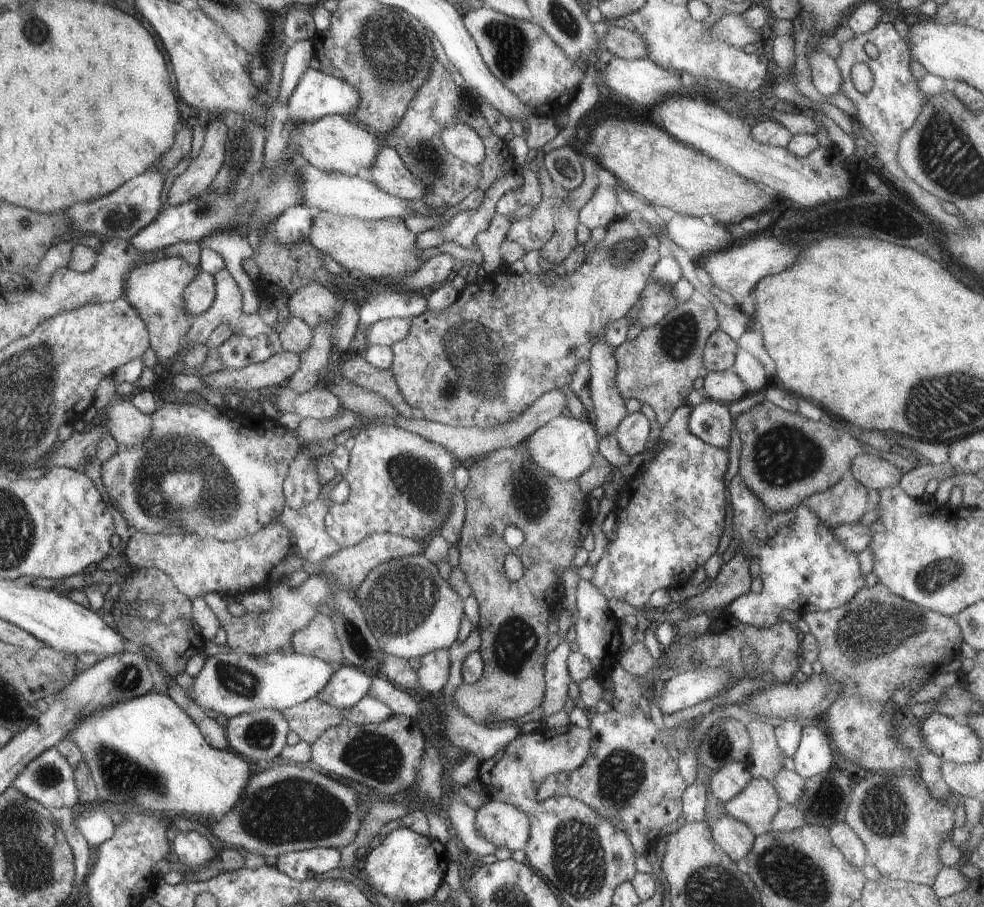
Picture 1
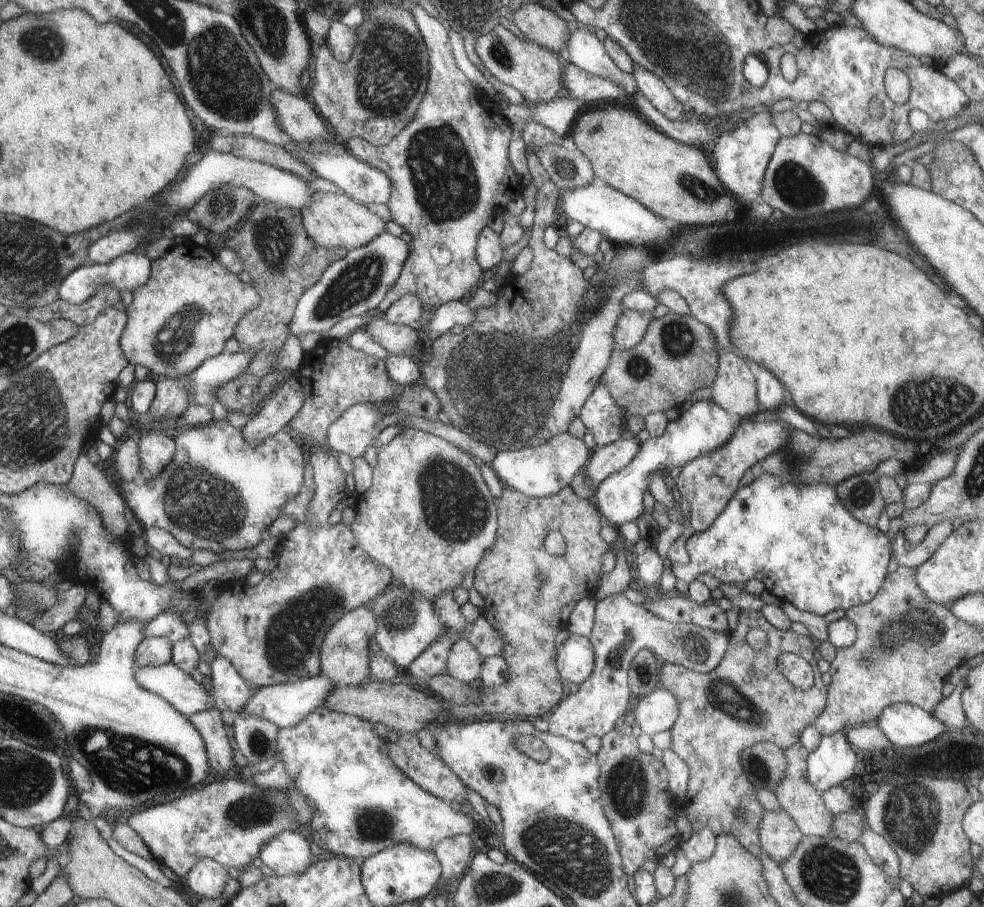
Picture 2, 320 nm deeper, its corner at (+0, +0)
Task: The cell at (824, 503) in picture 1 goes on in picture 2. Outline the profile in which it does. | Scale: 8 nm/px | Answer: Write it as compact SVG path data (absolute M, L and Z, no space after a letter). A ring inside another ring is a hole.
M863 473L844 480L835 487L840 502L861 524L876 527L887 508L878 488L877 473Z

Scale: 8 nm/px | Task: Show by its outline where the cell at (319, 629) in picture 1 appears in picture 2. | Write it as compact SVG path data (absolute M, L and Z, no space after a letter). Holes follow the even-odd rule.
M362 606L336 620L321 647L321 675L340 687L357 686L370 676L370 638L377 632L378 617L372 607Z

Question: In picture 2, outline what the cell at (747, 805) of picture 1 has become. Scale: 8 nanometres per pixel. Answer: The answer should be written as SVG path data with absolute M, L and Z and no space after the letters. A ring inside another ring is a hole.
M783 809L780 812L774 810L764 812L758 836L763 854L776 860L778 864L792 856L794 848L803 838L796 822Z

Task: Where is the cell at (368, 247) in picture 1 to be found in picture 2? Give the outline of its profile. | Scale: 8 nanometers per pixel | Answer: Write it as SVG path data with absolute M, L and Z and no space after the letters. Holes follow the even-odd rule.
M316 192L314 200L301 210L301 218L304 222L306 233L313 238L313 241L322 248L346 248L347 251L354 248L366 246L370 240L377 239L386 231L386 222L371 212L361 203L354 202L344 193Z

